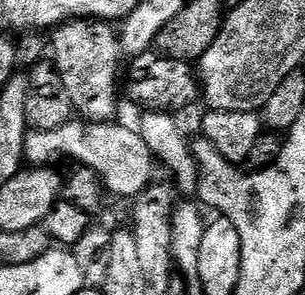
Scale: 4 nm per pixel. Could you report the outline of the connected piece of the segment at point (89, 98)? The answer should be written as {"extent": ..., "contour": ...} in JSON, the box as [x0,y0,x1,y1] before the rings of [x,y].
{"extent":[51,18,123,124],"contour":[[[79,18],[72,22],[63,22],[51,34],[51,61],[57,67],[63,85],[67,88],[67,96],[71,96],[76,117],[89,124],[109,124],[117,114],[117,90],[119,94],[119,78],[117,69],[121,66],[123,51],[118,31],[112,30],[110,23],[96,18]]]}

